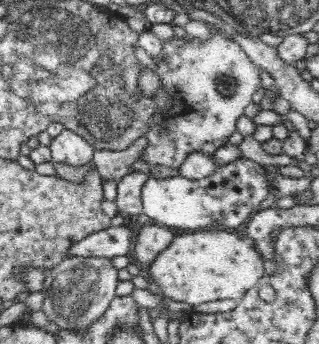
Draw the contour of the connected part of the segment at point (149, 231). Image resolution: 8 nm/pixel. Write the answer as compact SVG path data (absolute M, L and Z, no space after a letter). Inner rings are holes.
M153 223L137 229L136 237L136 260L148 270L154 265L156 256L172 244L175 236L166 226Z

